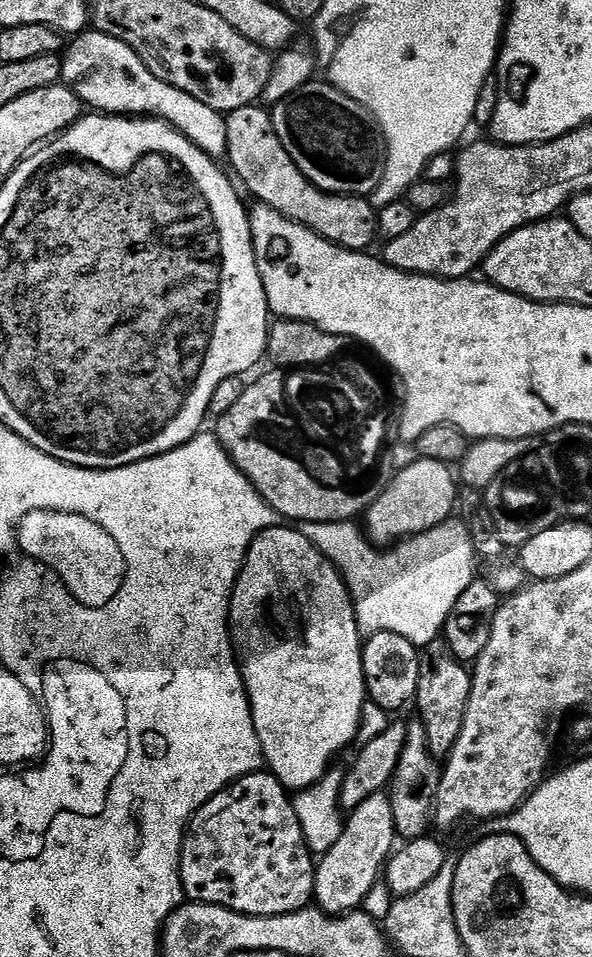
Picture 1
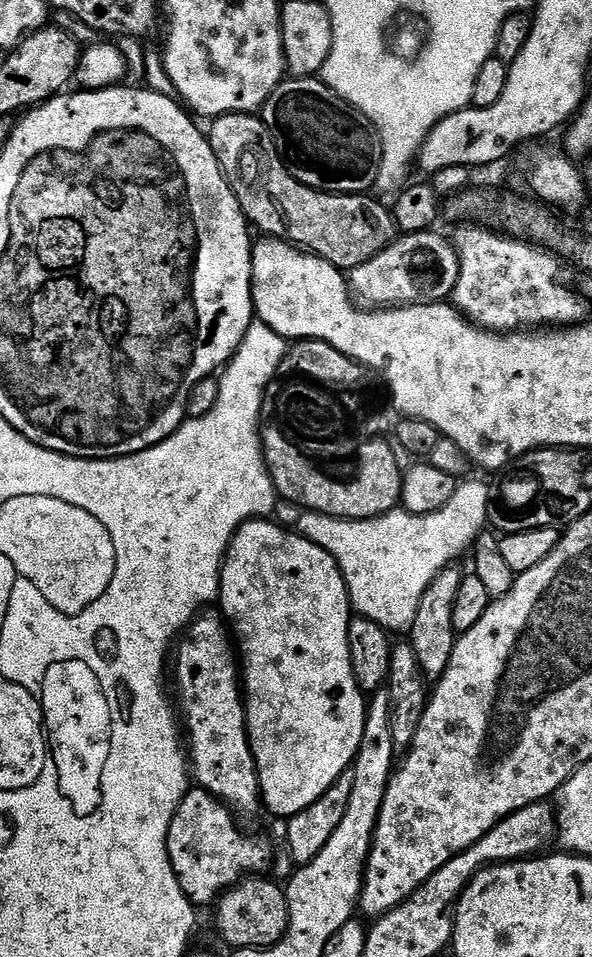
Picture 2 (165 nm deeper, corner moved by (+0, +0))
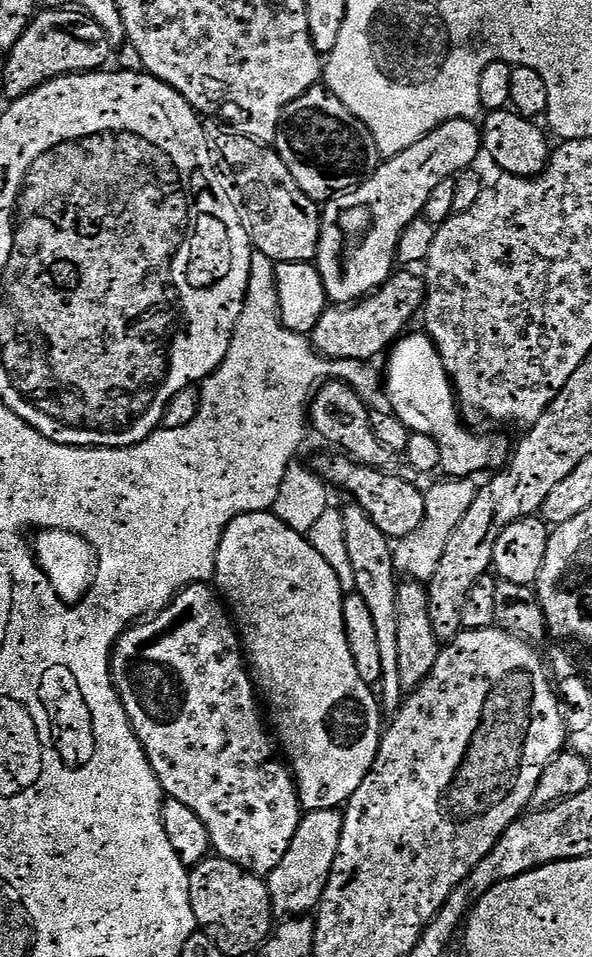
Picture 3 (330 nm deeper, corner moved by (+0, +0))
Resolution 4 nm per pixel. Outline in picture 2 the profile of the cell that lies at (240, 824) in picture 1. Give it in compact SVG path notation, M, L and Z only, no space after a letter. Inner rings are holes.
M196 786L184 793L184 800L170 822L168 853L178 886L182 886L193 905L215 905L229 888L235 888L245 877L267 873L264 871L272 860L271 846L264 840L251 840L240 832L236 823L237 817L203 788Z

